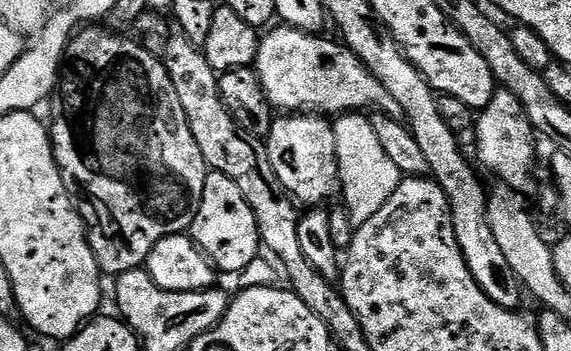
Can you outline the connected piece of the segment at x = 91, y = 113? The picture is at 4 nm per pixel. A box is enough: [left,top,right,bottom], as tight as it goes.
[51,25,207,277]

